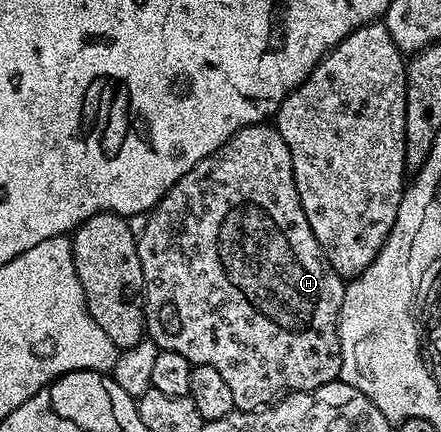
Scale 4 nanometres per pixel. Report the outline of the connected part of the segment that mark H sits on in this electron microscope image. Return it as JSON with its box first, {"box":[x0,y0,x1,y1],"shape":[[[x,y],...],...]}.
{"box":[136,122,346,411],"shape":[[[264,122],[253,123],[251,127],[240,128],[225,145],[220,149],[216,149],[216,153],[204,157],[204,161],[200,161],[188,173],[184,173],[184,177],[180,177],[180,181],[176,181],[176,185],[172,185],[172,189],[168,189],[166,196],[156,204],[153,211],[146,215],[144,229],[137,232],[136,238],[138,240],[138,252],[140,253],[140,265],[144,269],[144,285],[146,286],[146,335],[148,339],[158,349],[180,353],[180,357],[188,357],[191,365],[212,365],[212,369],[216,369],[216,373],[220,373],[220,377],[224,377],[225,383],[228,384],[228,389],[232,389],[232,401],[237,410],[257,411],[281,399],[283,395],[290,394],[292,391],[315,391],[320,385],[328,385],[339,378],[342,354],[340,353],[340,341],[338,340],[338,314],[344,301],[346,283],[342,276],[337,275],[332,269],[332,265],[328,261],[328,257],[324,253],[320,241],[316,241],[316,233],[312,233],[312,225],[308,225],[308,217],[304,217],[304,205],[300,205],[300,193],[296,193],[296,177],[292,173],[292,153],[288,153],[288,145],[284,145],[284,137],[280,137],[277,126],[271,125],[269,122]]]}

